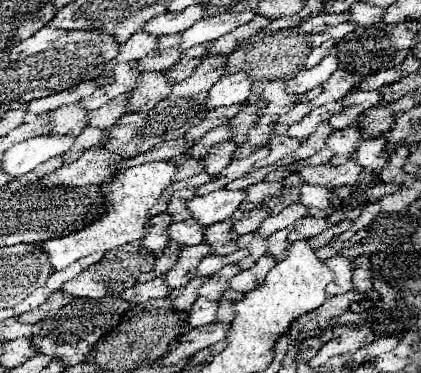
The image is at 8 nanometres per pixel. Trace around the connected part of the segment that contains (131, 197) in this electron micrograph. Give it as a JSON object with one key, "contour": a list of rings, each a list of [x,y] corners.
{"contour":[[[158,160],[158,162],[134,166],[128,170],[120,170],[120,174],[114,176],[112,186],[106,182],[104,186],[100,186],[100,192],[110,192],[108,216],[104,216],[100,224],[88,224],[88,228],[82,228],[72,234],[60,232],[60,236],[56,238],[60,240],[66,236],[78,236],[78,240],[84,240],[84,248],[90,248],[90,252],[108,252],[122,244],[142,240],[146,234],[146,222],[150,220],[150,208],[158,204],[162,192],[172,184],[172,176],[176,172],[178,172],[178,166],[170,160]]]}

